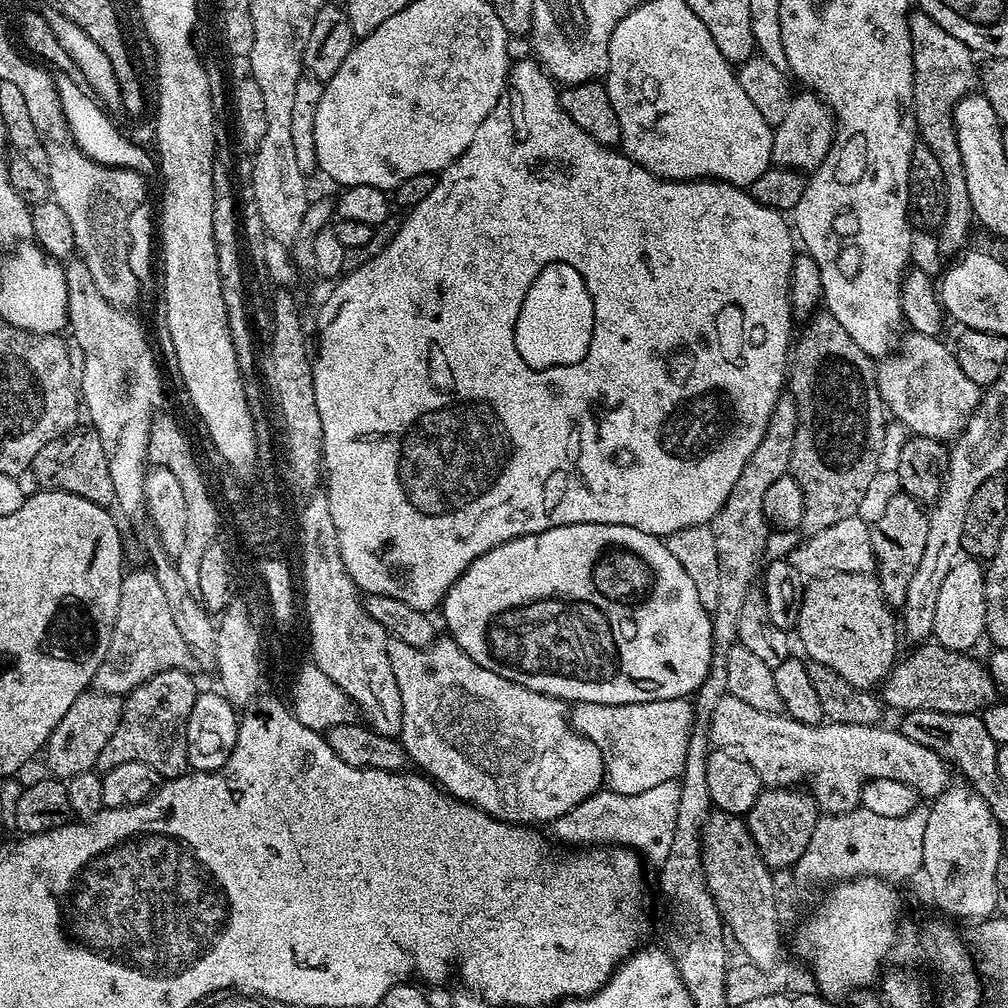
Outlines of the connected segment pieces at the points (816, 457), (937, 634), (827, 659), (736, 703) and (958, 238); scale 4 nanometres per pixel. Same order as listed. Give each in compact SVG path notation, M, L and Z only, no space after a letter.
M826 310L813 311L805 320L808 321L801 332L799 329L790 356L790 375L786 384L797 410L789 469L804 495L805 508L799 527L811 534L826 530L826 526L834 526L834 522L842 522L842 518L850 518L861 511L860 503L867 498L868 487L876 480L880 455L884 452L886 409L876 385L877 365L873 357L866 355L862 346L846 334L842 322Z
M961 558L942 578L942 590L938 590L938 606L934 606L934 626L932 636L935 643L943 648L949 648L955 652L971 653L972 647L981 639L985 639L986 633L986 590L984 589L985 569L981 561L975 558Z
M829 572L826 576L809 579L804 585L804 597L800 603L798 622L794 629L800 635L803 655L811 663L831 666L842 674L846 682L855 688L869 690L883 685L897 662L896 632L898 636L898 616L891 604L887 604L880 589L879 579L866 572Z
M721 696L712 712L712 721L706 725L711 743L750 762L758 770L761 785L769 789L806 786L821 813L842 815L860 808L863 788L871 780L897 780L920 794L935 793L945 787L946 761L932 748L910 742L895 727L831 722L803 724L787 714L754 710L754 706L739 698Z
M913 11L908 17L908 25L912 39L912 111L916 113L918 136L927 148L934 150L934 158L938 158L942 166L942 178L946 182L946 218L938 230L940 248L944 252L959 253L968 240L968 231L974 228L974 217L970 194L966 191L962 154L958 154L952 112L962 97L977 91L978 60L971 48L958 42L954 34L942 30L942 26L925 12Z

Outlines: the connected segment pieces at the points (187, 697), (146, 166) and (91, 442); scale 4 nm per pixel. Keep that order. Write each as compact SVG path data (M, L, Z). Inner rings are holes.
M177 670L154 674L154 678L142 682L142 686L128 693L122 722L118 722L110 742L96 759L96 768L101 773L109 772L122 762L146 762L146 766L154 769L160 778L182 776L189 771L186 722L190 718L190 710L194 710L198 691L190 673Z
M56 72L54 78L59 102L62 104L63 114L70 126L72 137L92 161L110 168L130 169L145 178L157 175L158 166L155 157L150 152L148 154L140 145L122 136L117 126L108 118L110 116L107 111L87 89L78 86L61 72Z
M91 426L77 427L64 436L54 438L54 442L46 442L46 446L38 450L38 458L34 458L30 470L41 489L78 494L78 498L86 498L107 509L116 504L110 462L106 458L106 450L102 450L102 438L98 438L95 428Z

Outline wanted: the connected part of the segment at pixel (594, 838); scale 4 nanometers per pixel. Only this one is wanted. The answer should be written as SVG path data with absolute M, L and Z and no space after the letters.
M679 779L661 782L658 786L650 786L642 794L618 794L611 790L596 792L586 802L574 806L567 816L555 821L556 836L572 846L623 846L643 854L653 866L663 864L666 854L670 854L670 842L674 842L674 826L678 822L678 798L680 797Z

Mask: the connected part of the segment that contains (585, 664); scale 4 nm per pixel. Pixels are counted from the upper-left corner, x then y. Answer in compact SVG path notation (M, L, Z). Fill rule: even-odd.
M571 524L514 538L482 554L461 574L458 582L454 582L444 596L443 612L444 624L448 627L447 635L462 651L470 654L470 658L474 658L478 666L486 666L486 670L494 670L494 674L502 674L502 678L510 678L510 682L518 682L526 686L526 690L553 696L573 705L683 700L691 697L691 692L696 692L703 686L712 662L714 663L712 612L702 606L698 589L690 579L690 574L682 570L682 562L678 562L678 558L670 554L667 543L661 537L634 530L634 526Z

